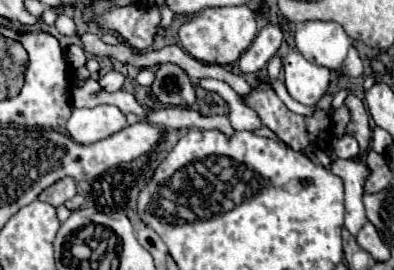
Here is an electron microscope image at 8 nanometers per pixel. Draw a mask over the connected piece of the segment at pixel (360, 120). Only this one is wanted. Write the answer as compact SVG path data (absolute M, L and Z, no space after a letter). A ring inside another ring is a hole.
M348 96L346 98L346 106L350 108L352 112L352 120L348 124L348 134L352 134L358 144L360 144L360 154L358 154L358 160L362 160L370 148L370 142L372 142L372 130L370 130L370 114L366 110L366 106L356 98L356 96Z

